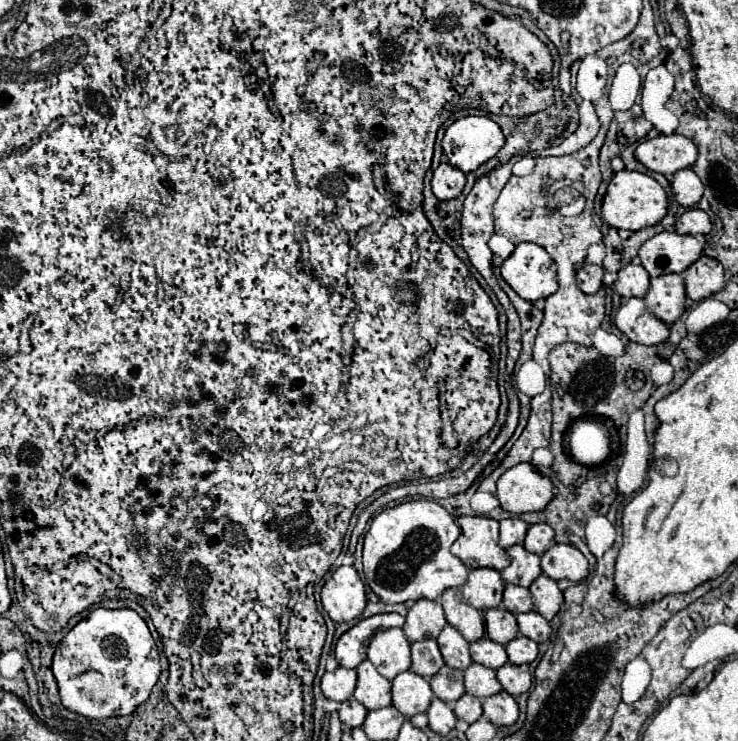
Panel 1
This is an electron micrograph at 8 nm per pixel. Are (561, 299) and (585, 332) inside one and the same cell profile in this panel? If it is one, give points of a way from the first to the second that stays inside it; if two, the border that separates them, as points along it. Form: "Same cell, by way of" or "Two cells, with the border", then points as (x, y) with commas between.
Same cell, by way of (569, 302)

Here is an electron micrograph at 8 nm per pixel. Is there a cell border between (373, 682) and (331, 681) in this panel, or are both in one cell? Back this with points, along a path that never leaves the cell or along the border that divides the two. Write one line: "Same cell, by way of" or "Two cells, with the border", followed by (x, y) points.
Two cells, with the border (353, 697), (354, 690), (356, 689), (357, 684), (356, 669)

